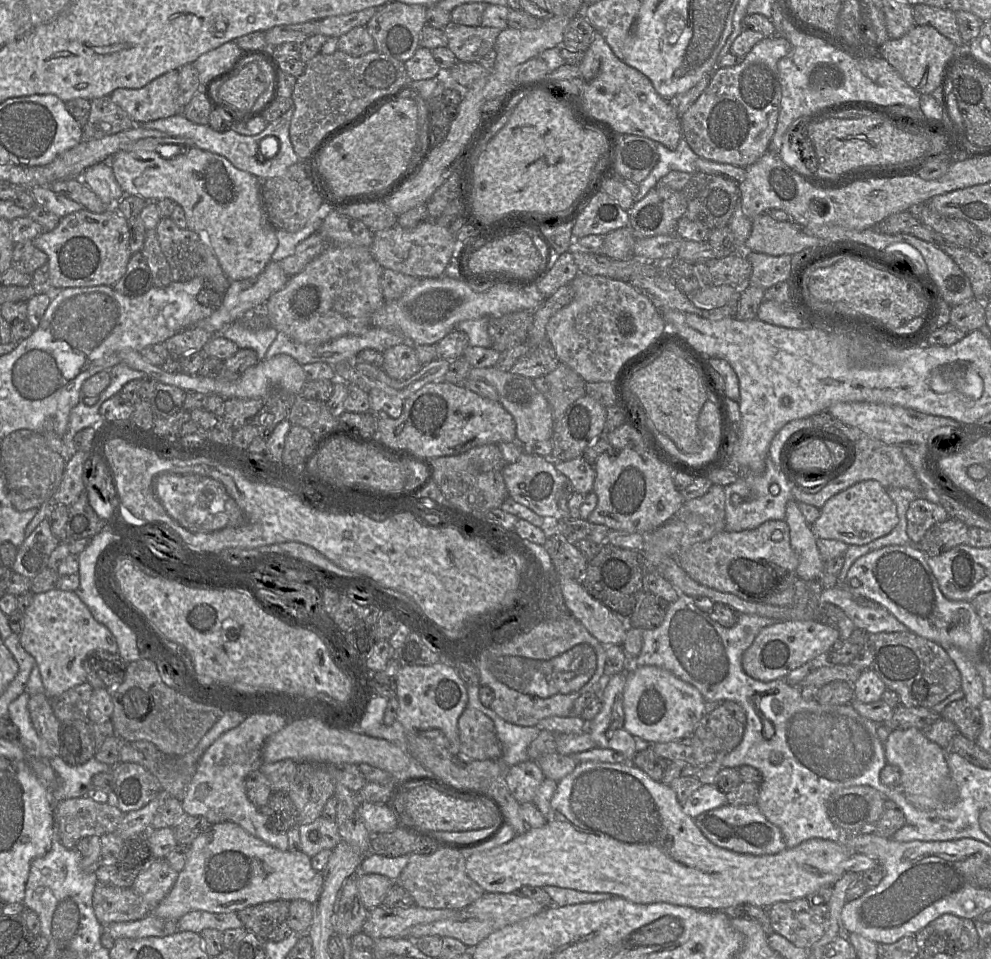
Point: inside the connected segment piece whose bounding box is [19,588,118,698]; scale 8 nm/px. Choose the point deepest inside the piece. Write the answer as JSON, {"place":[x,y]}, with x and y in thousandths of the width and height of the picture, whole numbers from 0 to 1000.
{"place":[59,657]}

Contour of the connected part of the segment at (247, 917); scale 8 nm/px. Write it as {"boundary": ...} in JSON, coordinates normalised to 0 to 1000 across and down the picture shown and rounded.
{"boundary":[[[280,938],[250,945],[238,951],[246,968],[269,980],[273,972],[291,956],[293,940]]]}

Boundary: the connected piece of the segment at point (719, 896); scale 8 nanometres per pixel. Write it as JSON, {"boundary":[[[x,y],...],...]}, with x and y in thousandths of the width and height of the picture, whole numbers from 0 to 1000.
{"boundary":[[[588,795],[582,797],[577,806],[562,816],[552,858],[548,862],[533,864],[529,870],[521,871],[510,880],[473,892],[469,905],[471,912],[492,931],[520,931],[529,924],[561,924],[588,930],[615,931],[640,942],[671,941],[695,945],[708,950],[732,950],[749,944],[776,947],[784,941],[813,936],[831,923],[842,923],[852,911],[852,899],[858,892],[859,887],[850,879],[827,874],[815,875],[803,883],[793,884],[779,892],[761,893],[728,884],[716,878],[704,863],[701,855],[689,847],[688,838],[684,835],[683,829],[676,819],[659,813],[639,797]]]}

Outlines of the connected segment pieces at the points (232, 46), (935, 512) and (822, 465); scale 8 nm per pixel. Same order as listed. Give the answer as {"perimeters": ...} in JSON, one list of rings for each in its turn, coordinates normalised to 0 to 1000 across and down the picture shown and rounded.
{"perimeters":[[[[230,43],[201,58],[194,67],[200,75],[203,92],[212,82],[231,71],[243,53],[238,44]]],[[[932,518],[921,521],[914,536],[915,557],[922,567],[945,545],[955,543],[958,536],[950,526],[941,525]]],[[[817,458],[799,471],[797,485],[799,491],[804,495],[831,491],[841,485],[841,475],[832,460]]]]}

